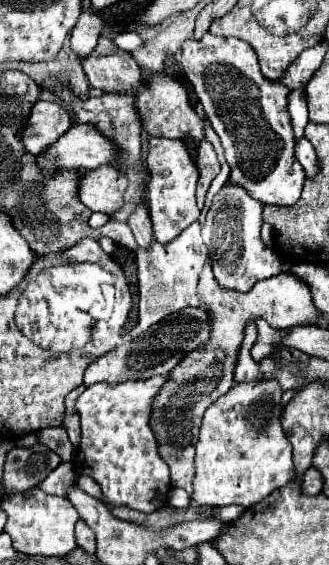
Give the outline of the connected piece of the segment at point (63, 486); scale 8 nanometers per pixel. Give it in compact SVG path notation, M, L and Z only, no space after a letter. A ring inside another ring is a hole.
M60 462L58 468L54 472L50 472L40 484L38 488L42 488L46 494L54 494L54 496L62 496L66 498L70 492L70 486L76 480L76 470L72 462Z

